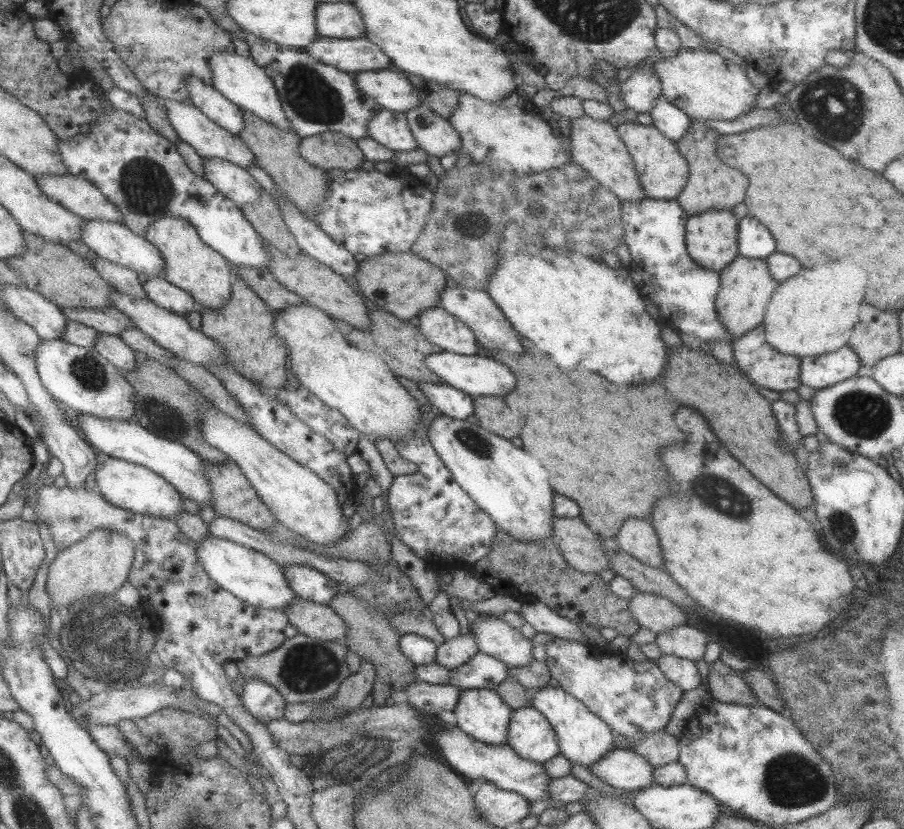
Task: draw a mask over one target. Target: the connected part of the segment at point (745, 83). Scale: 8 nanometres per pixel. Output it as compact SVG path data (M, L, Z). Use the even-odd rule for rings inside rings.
M703 47L679 48L675 56L654 62L653 73L659 79L660 96L689 118L729 120L756 106L759 89L751 85L744 68Z

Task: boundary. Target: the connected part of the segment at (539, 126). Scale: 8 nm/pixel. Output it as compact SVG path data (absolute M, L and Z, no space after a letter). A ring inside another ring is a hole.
M515 90L508 96L497 102L487 102L472 94L458 92L457 108L448 118L460 140L455 154L468 154L471 163L485 166L492 162L506 162L513 171L522 174L543 173L568 163L565 147L569 138L563 138L561 134L553 135L549 127L551 123L542 119L530 100L525 99L525 106L521 106L521 97L517 98Z

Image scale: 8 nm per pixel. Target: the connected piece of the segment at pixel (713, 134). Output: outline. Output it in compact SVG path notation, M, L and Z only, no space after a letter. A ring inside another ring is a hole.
M691 122L685 134L677 142L679 154L687 161L689 172L687 184L675 199L688 217L709 208L732 209L744 199L748 179L736 168L723 164L715 154L714 144L719 135L721 134L712 128Z

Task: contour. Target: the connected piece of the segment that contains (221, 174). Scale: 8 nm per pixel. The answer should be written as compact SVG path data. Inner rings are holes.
M202 158L202 169L203 178L209 182L217 191L219 191L223 196L230 198L238 208L241 208L244 204L252 203L256 201L259 196L261 187L259 183L253 180L253 177L243 170L240 166L229 162L228 160L223 160L222 158Z

